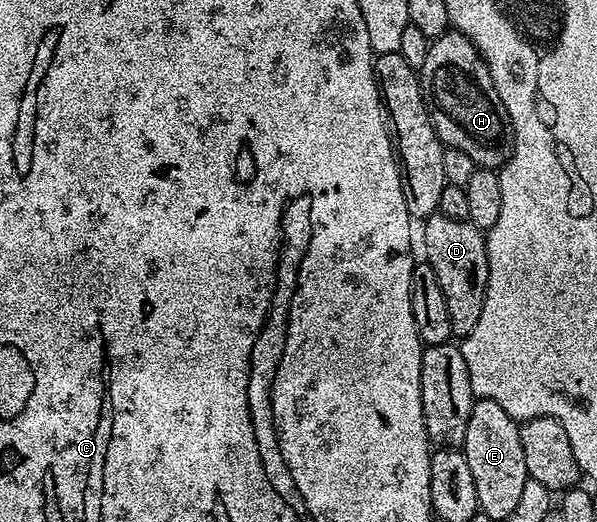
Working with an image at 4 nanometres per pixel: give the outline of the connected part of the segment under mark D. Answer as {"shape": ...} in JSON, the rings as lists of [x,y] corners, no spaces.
{"shape":[[[434,214],[423,220],[424,255],[423,258],[434,269],[438,276],[438,285],[442,285],[442,293],[446,297],[446,309],[450,309],[450,325],[453,336],[463,337],[478,325],[478,317],[482,317],[482,305],[486,301],[486,285],[488,284],[488,244],[485,232],[477,229],[473,223],[463,219],[451,219],[442,214]]]}

